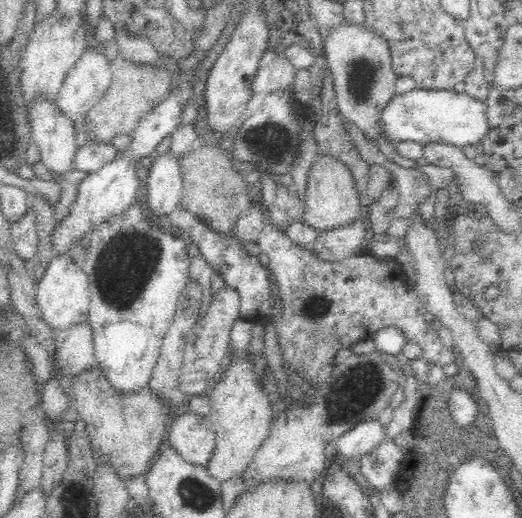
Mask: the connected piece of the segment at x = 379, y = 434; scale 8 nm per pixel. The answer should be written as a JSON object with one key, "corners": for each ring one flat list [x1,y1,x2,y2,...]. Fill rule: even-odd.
{"corners":[[367,419,357,423,337,440,341,458,357,458,373,449,385,439,385,425,379,419]]}

